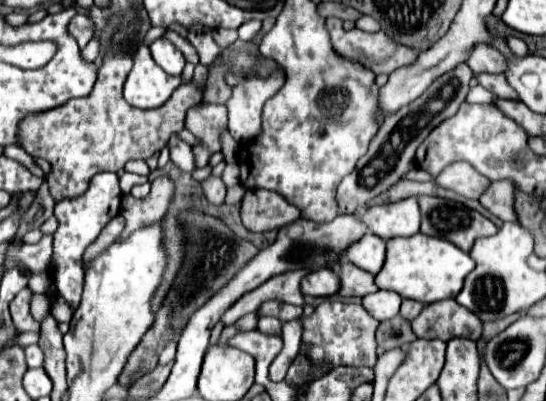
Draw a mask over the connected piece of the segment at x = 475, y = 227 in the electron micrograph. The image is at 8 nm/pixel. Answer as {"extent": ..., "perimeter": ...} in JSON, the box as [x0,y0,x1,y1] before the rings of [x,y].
{"extent":[419,195,497,251],"perimeter":[[[423,195],[419,197],[419,207],[421,231],[425,235],[443,237],[463,251],[469,251],[477,237],[497,233],[497,225],[493,221],[455,201]]]}

